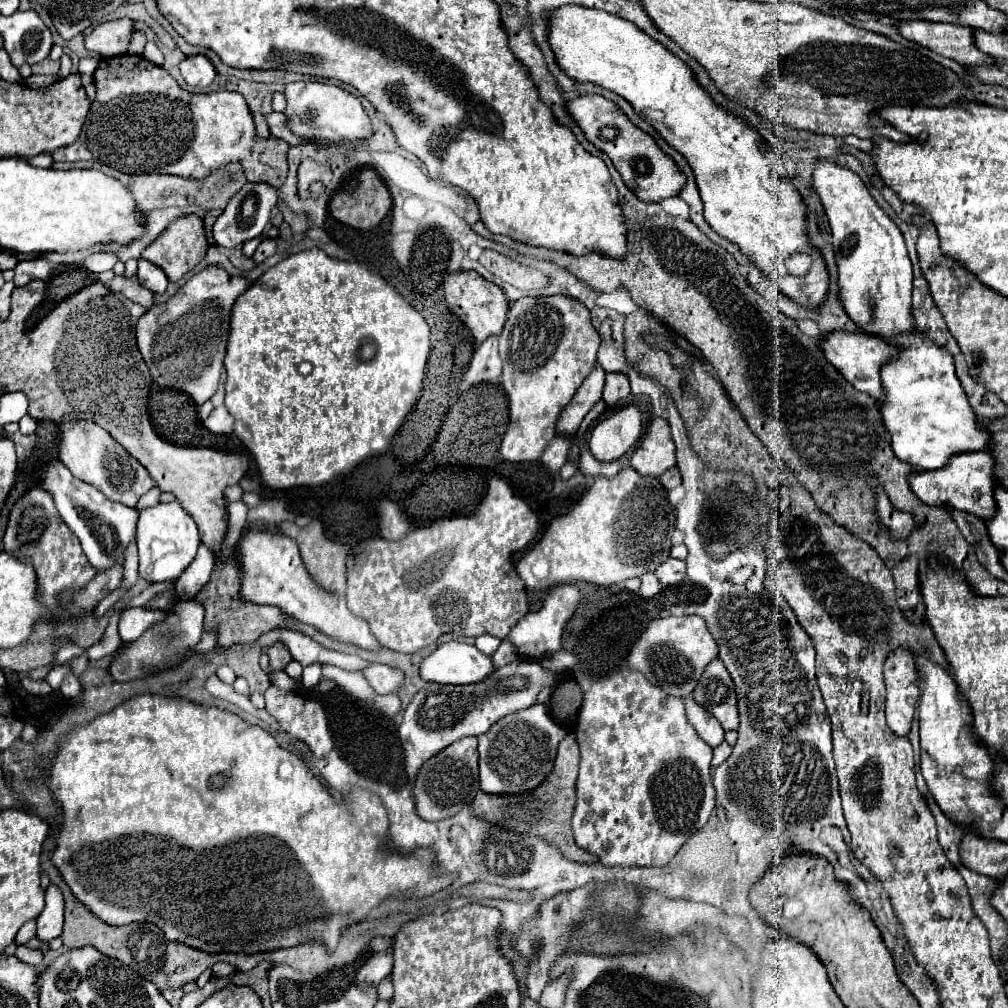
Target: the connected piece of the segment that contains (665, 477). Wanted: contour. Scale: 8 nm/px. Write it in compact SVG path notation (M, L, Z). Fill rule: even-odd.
M670 468L670 470L666 470L658 480L660 480L660 484L662 484L662 486L666 486L666 490L676 488L676 486L680 486L680 484L682 484L682 478L680 478L678 468Z

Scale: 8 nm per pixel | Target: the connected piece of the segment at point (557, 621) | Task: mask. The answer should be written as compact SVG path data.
M562 584L562 586L556 586L548 592L546 600L544 600L544 606L538 610L538 612L528 612L516 626L514 630L510 632L508 640L516 644L516 648L520 650L522 656L530 658L530 660L538 660L542 658L544 654L550 654L550 652L556 652L562 648L562 632L564 632L564 626L566 622L570 620L570 616L574 614L576 606L580 602L580 590L572 584Z

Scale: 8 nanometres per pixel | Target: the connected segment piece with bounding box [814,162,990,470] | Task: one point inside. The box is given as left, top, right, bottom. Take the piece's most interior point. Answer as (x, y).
(929, 420)

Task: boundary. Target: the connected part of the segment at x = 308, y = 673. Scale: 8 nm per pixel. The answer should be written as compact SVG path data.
M314 662L314 664L310 664L310 666L304 668L304 674L302 674L304 688L312 688L312 686L316 686L320 682L322 668L324 668L324 664L320 664L320 662Z

